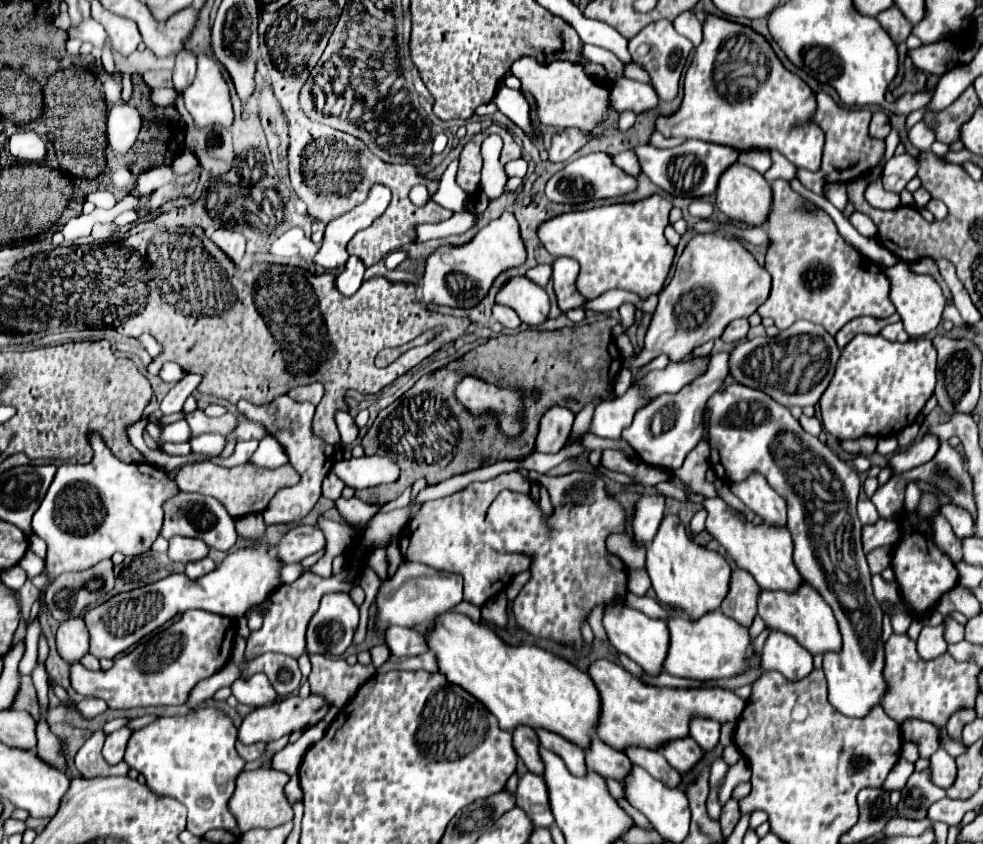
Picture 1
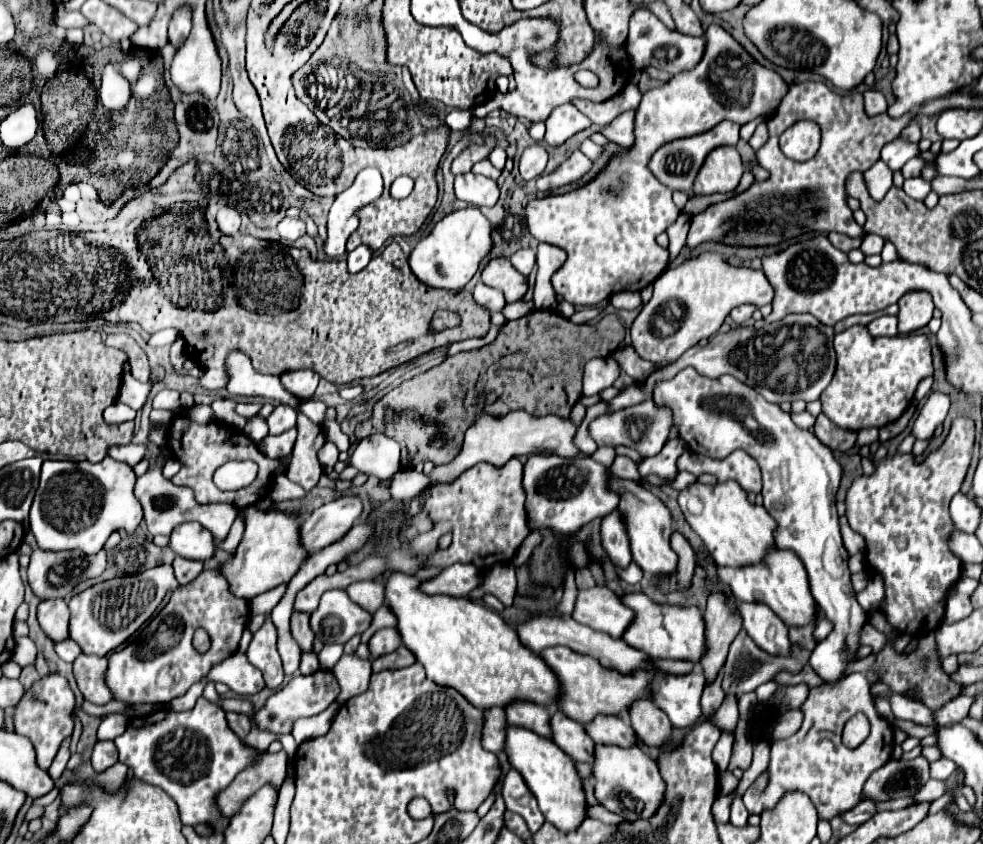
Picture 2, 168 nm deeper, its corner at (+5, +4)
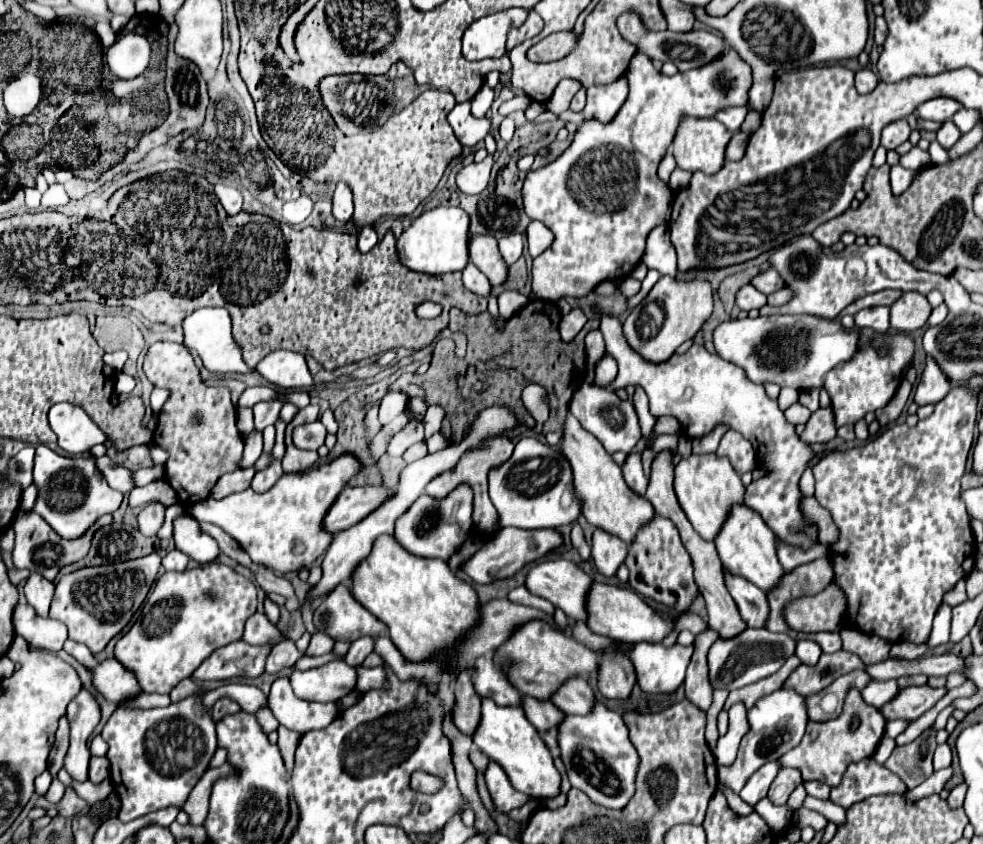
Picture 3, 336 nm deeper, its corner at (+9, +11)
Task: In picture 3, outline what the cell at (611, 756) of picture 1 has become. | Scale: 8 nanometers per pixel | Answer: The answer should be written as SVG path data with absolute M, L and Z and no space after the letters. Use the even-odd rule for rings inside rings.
M522 695L520 707L526 713L526 719L538 729L540 735L556 729L556 725L562 721L562 713L550 701L534 701L534 697Z

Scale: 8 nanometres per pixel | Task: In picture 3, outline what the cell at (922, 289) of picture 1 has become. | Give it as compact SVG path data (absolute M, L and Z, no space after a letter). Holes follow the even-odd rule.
M902 293L902 297L890 307L890 325L898 333L912 333L928 321L930 311L932 307L922 293Z

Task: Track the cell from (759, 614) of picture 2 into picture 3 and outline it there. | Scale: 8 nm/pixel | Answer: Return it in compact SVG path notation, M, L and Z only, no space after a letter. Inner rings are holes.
M724 569L724 581L726 581L726 589L732 595L732 599L736 601L746 625L754 627L754 629L762 629L766 623L766 617L768 617L766 593L762 593L762 589L750 585L750 581L746 581L744 577L734 577L732 573L726 573L726 569Z

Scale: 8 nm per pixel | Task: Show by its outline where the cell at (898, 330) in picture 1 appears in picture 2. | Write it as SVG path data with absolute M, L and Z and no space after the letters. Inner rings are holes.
M880 316L868 324L868 330L872 336L896 336L898 320L896 316Z

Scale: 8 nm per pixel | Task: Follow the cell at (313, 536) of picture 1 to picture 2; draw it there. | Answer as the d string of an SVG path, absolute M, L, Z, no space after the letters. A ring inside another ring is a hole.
M344 496L320 506L300 524L302 546L314 554L340 540L358 522L360 512L362 502L356 496Z

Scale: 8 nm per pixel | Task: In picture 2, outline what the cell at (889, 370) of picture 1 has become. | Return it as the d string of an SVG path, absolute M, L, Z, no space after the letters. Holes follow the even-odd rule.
M852 326L834 338L836 350L836 372L830 386L822 392L822 412L844 430L862 430L862 428L882 428L902 416L902 412L912 402L916 388L922 378L934 374L932 366L932 348L924 334L898 334L894 338L874 338L866 326Z

